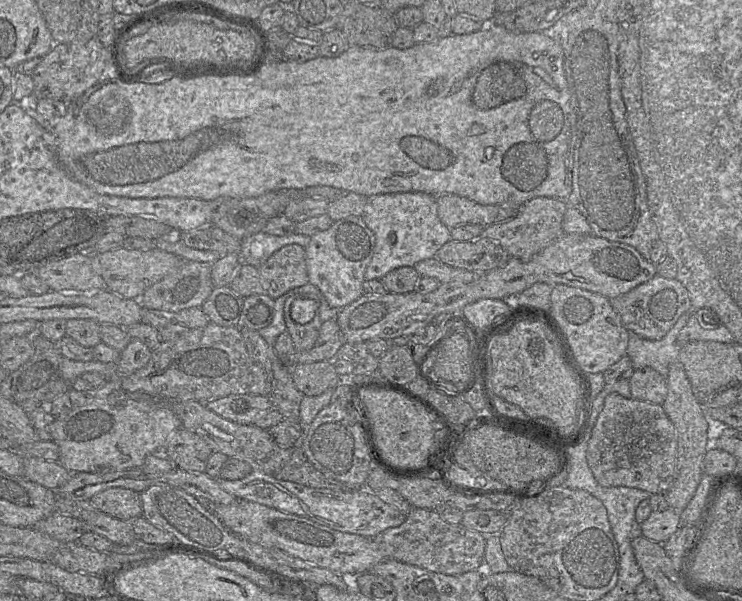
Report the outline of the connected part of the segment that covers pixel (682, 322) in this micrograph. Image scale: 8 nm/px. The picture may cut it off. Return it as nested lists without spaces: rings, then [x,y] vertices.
[[[690,312],[682,314],[669,332],[661,339],[645,339],[632,331],[628,331],[628,347],[626,355],[632,361],[634,370],[649,366],[667,378],[671,364],[679,362],[681,347],[677,336],[686,325]]]

